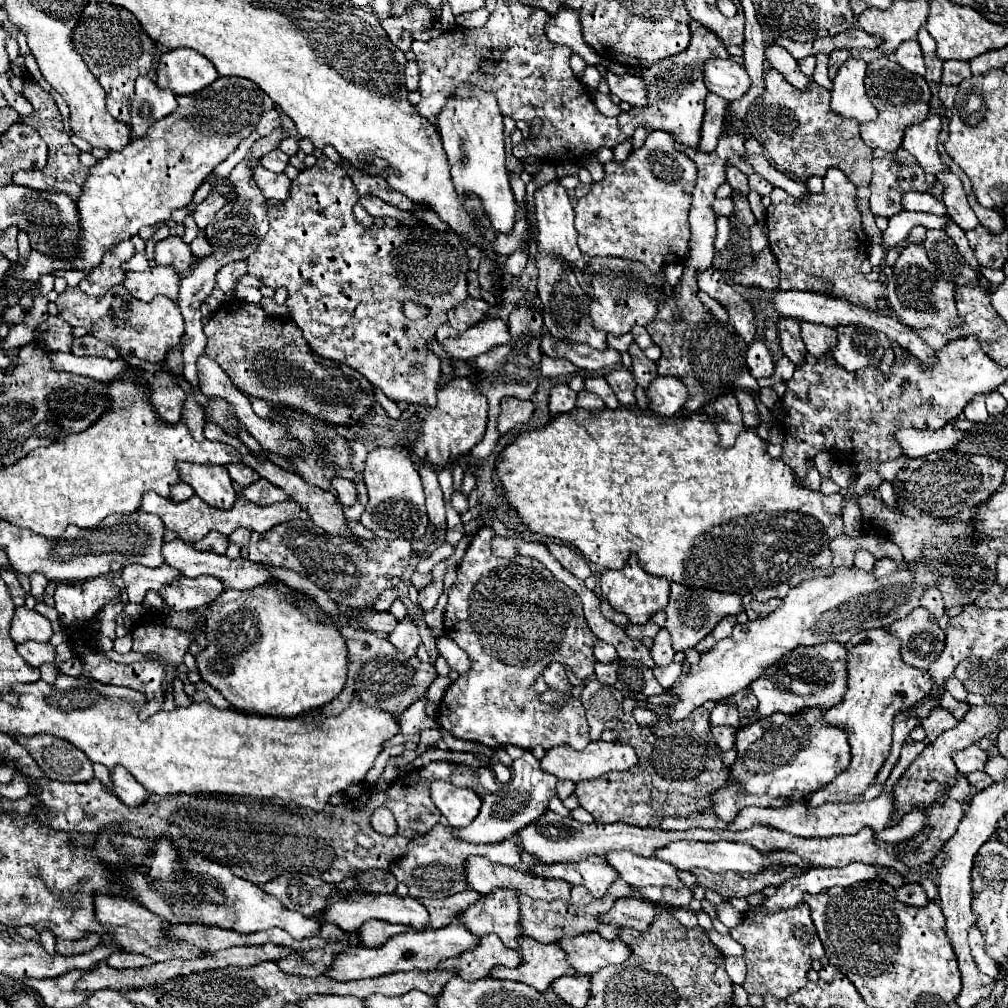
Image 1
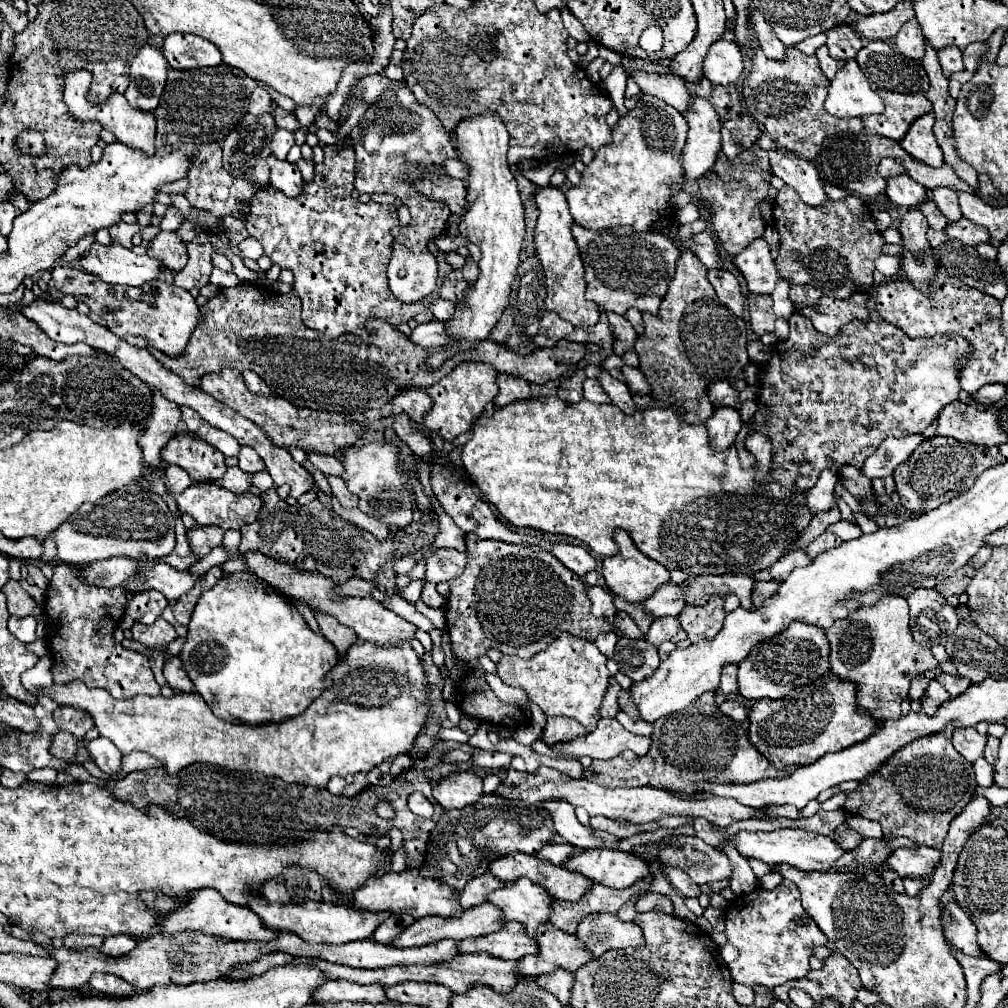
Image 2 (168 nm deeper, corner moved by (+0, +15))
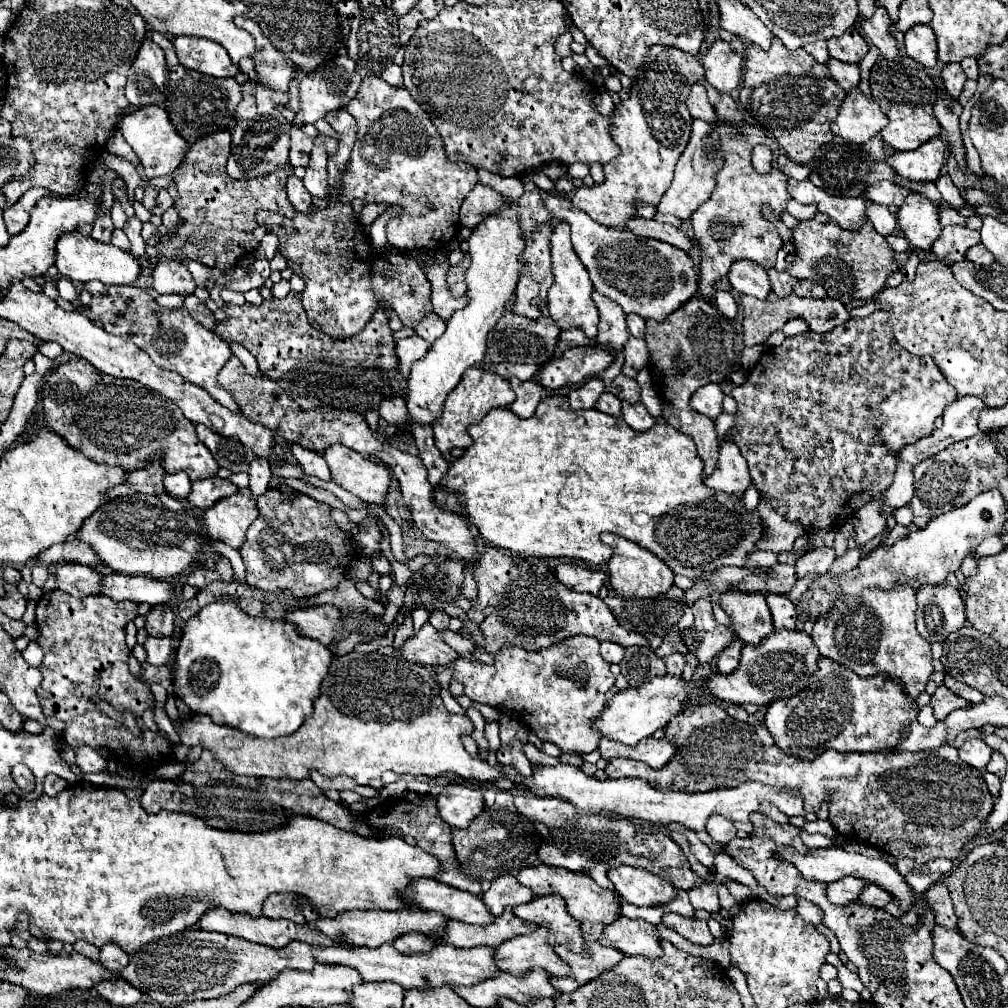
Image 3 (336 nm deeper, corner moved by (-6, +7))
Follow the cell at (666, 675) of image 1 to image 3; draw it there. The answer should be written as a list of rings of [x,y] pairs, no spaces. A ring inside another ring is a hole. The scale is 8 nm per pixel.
[[[673,652],[665,658],[665,666],[667,666],[667,674],[681,674],[683,672],[683,656],[679,652]]]

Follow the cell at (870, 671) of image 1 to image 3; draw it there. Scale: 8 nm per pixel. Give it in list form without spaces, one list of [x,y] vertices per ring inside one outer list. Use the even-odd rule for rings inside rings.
[[[893,588],[891,592],[863,592],[863,600],[837,600],[831,616],[815,622],[811,638],[819,652],[847,666],[861,678],[883,676],[899,682],[903,692],[915,700],[933,674],[931,644],[915,630],[915,590]]]

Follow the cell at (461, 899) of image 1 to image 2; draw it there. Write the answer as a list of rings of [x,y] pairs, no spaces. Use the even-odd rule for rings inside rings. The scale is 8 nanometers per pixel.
[[[483,874],[479,878],[473,878],[465,890],[459,894],[459,902],[461,906],[467,910],[467,908],[473,908],[477,904],[483,904],[485,902],[485,896],[497,888],[503,888],[505,882],[503,880],[497,880],[493,874]]]

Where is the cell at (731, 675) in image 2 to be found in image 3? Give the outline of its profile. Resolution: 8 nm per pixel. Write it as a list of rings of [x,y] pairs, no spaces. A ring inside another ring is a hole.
[[[733,640],[721,654],[719,654],[719,658],[717,658],[717,666],[719,666],[719,672],[721,674],[733,674],[735,670],[737,670],[737,666],[739,666],[739,652],[741,652],[741,648],[743,648],[745,644],[741,642],[741,640]]]

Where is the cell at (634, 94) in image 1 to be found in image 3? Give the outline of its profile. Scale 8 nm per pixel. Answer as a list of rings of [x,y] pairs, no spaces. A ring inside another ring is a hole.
[[[691,84],[691,92],[685,100],[693,118],[701,118],[705,122],[715,122],[715,112],[707,100],[707,92],[701,84]]]

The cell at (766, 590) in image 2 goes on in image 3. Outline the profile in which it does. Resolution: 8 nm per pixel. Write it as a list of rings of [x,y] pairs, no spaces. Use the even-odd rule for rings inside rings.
[[[767,594],[767,604],[773,614],[775,630],[781,630],[781,628],[795,630],[797,628],[797,610],[789,598],[781,594]]]

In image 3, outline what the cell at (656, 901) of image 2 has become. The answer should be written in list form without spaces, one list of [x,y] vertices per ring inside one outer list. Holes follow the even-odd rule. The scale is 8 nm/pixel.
[[[669,912],[669,914],[663,914],[663,924],[669,926],[671,930],[675,930],[677,934],[681,934],[683,938],[691,940],[693,944],[701,944],[701,946],[709,946],[713,944],[713,936],[707,928],[707,922],[701,922],[701,920],[695,920],[695,918],[685,918],[681,914],[675,914],[675,912]]]

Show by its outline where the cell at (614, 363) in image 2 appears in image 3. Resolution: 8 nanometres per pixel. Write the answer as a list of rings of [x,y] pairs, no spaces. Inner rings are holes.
[[[629,338],[629,342],[623,348],[625,364],[623,374],[629,378],[637,378],[637,374],[647,366],[647,346],[641,338]]]

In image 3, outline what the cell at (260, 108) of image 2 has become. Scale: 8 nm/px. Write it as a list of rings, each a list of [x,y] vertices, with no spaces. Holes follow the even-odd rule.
[[[243,84],[243,100],[235,112],[237,120],[253,120],[257,116],[257,102],[253,94],[245,94],[245,84]]]

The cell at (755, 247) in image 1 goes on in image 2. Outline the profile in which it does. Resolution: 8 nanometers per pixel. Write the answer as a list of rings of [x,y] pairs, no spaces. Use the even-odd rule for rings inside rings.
[[[757,238],[741,254],[733,258],[733,264],[743,274],[749,292],[771,294],[779,282],[779,272],[769,254],[769,246],[763,238]]]

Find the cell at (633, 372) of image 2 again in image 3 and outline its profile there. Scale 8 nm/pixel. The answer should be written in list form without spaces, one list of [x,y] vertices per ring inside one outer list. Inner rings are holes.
[[[619,374],[613,384],[611,384],[611,392],[619,398],[619,400],[627,400],[631,404],[639,402],[639,396],[641,396],[641,388],[637,384],[637,380],[633,378],[627,378],[623,374]]]

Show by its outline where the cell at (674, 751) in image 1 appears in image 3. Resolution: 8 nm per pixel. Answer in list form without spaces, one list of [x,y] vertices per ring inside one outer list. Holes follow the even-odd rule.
[[[697,704],[697,706],[689,706],[685,708],[675,720],[679,720],[681,724],[681,730],[673,724],[669,724],[665,728],[665,738],[675,746],[675,756],[659,770],[653,770],[649,768],[643,762],[635,761],[626,758],[617,758],[611,760],[605,768],[605,774],[607,778],[643,778],[647,780],[653,788],[663,788],[663,790],[683,790],[683,792],[707,792],[711,788],[735,788],[743,782],[749,782],[749,780],[757,780],[757,782],[763,782],[763,784],[769,784],[769,786],[777,786],[777,788],[799,788],[803,792],[803,798],[805,798],[805,810],[807,812],[817,812],[819,806],[823,802],[829,804],[829,820],[833,822],[833,826],[839,830],[841,836],[855,836],[855,840],[861,840],[861,842],[867,842],[871,846],[875,846],[877,850],[883,850],[895,858],[903,858],[903,856],[909,856],[913,860],[917,860],[919,864],[925,864],[927,860],[933,860],[933,858],[949,858],[949,860],[955,860],[963,846],[971,842],[971,836],[975,836],[975,828],[979,828],[979,824],[987,818],[987,812],[991,812],[991,804],[993,804],[993,798],[987,790],[987,784],[983,780],[983,774],[977,770],[977,768],[971,768],[969,764],[963,764],[963,760],[959,760],[957,756],[957,748],[937,748],[937,750],[921,750],[921,752],[853,752],[853,754],[841,754],[841,752],[823,752],[821,756],[815,758],[815,762],[811,760],[801,760],[797,756],[787,756],[783,754],[775,742],[771,740],[771,734],[767,732],[765,726],[749,726],[747,722],[739,722],[735,718],[731,718],[723,708],[719,708],[717,704]]]

